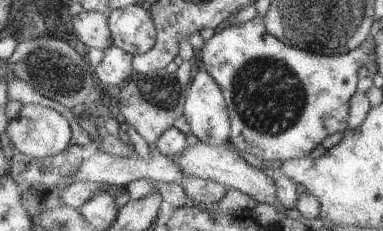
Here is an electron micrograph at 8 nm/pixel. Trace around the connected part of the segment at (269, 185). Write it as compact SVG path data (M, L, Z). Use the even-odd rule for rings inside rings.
M198 140L194 145L186 145L178 155L174 155L174 157L168 155L168 159L174 161L185 176L212 180L220 185L224 185L224 187L236 189L236 191L248 195L255 204L268 204L272 206L276 201L272 178L266 176L263 170L249 165L242 155L236 153L234 149L228 149L225 147L225 144L211 146Z

